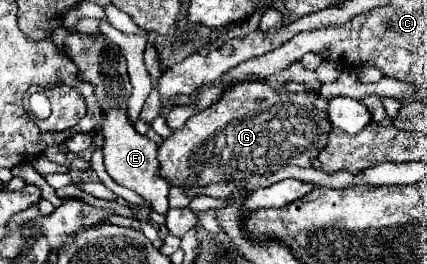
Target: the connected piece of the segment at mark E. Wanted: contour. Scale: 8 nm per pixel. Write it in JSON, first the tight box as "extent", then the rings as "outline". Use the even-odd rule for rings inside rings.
{"extent":[66,31,170,213],"outline":[[[72,31],[66,37],[66,49],[68,49],[68,57],[78,67],[78,79],[84,83],[90,83],[94,87],[94,95],[100,103],[100,109],[104,115],[100,131],[104,135],[104,165],[106,165],[108,175],[118,185],[124,185],[124,187],[136,191],[146,201],[150,201],[154,211],[166,213],[170,185],[166,183],[166,179],[158,177],[156,143],[148,135],[138,133],[128,117],[128,99],[132,95],[132,85],[128,81],[126,59],[124,59],[120,47],[102,33],[84,35],[84,33]]]}

